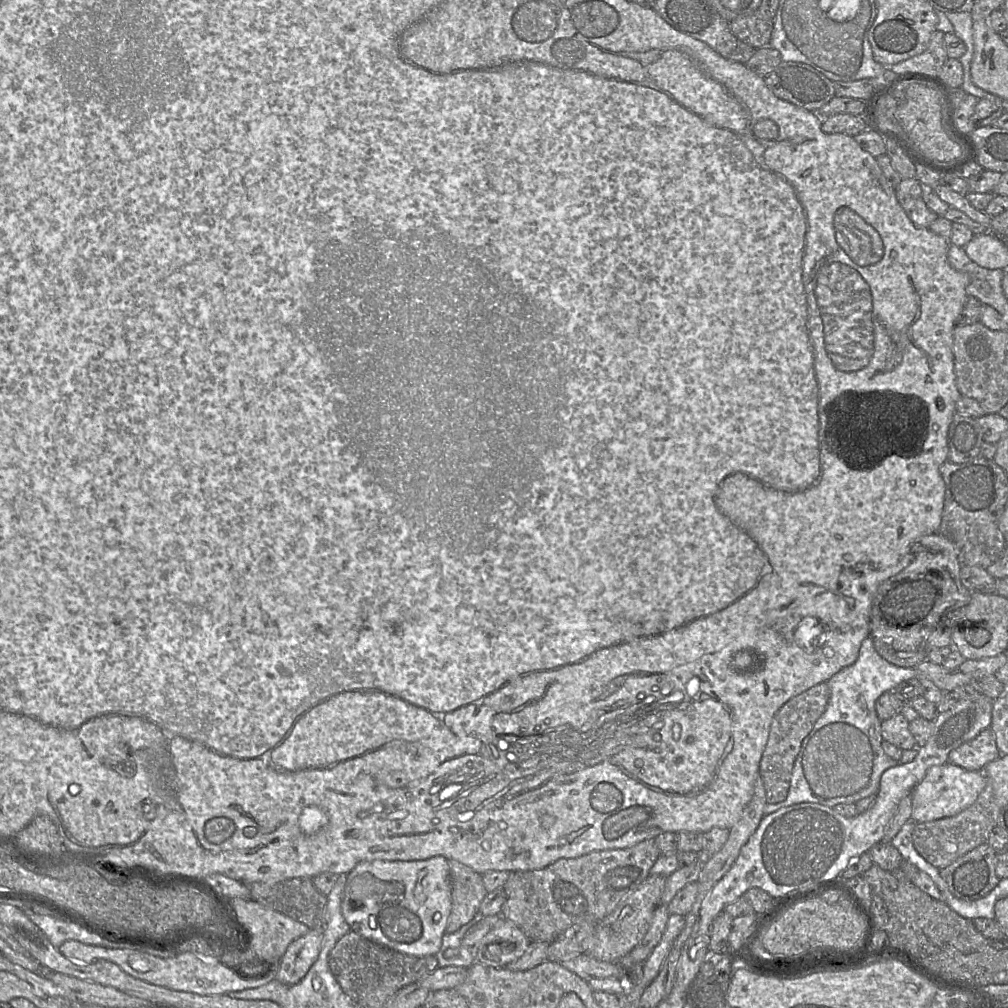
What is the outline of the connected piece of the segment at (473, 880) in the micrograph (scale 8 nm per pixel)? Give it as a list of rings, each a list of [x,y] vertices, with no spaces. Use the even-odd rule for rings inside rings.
[[[456,860],[448,861],[452,907],[445,932],[454,933],[474,918],[487,892],[481,874]]]

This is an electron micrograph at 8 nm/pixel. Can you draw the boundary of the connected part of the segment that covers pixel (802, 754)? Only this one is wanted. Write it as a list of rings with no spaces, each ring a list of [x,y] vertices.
[[[872,639],[862,641],[857,660],[850,666],[834,674],[826,683],[830,697],[824,713],[815,722],[810,733],[804,738],[800,751],[795,759],[790,787],[786,799],[776,804],[766,803],[764,815],[780,808],[802,802],[818,803],[829,807],[837,804],[856,803],[858,800],[876,795],[880,779],[885,770],[898,763],[906,764],[917,755],[918,748],[903,750],[899,761],[887,756],[882,749],[881,720],[876,713],[876,700],[883,693],[893,691],[901,682],[917,677],[916,668],[904,668],[889,663],[875,650]]]

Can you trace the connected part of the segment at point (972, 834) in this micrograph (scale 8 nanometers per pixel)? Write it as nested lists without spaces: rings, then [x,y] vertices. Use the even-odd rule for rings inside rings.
[[[986,778],[983,791],[967,809],[952,817],[916,823],[912,834],[913,845],[928,863],[938,869],[945,868],[967,852],[987,843],[990,831],[997,826],[1000,809],[994,802],[992,784]]]

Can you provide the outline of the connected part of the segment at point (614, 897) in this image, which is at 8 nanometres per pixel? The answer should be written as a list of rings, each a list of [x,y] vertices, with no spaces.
[[[649,839],[629,848],[600,850],[576,858],[562,858],[538,870],[511,872],[503,886],[506,901],[501,915],[512,921],[530,941],[551,943],[574,924],[584,921],[597,923],[610,914],[624,897],[650,875],[650,869],[659,855],[654,839]]]

